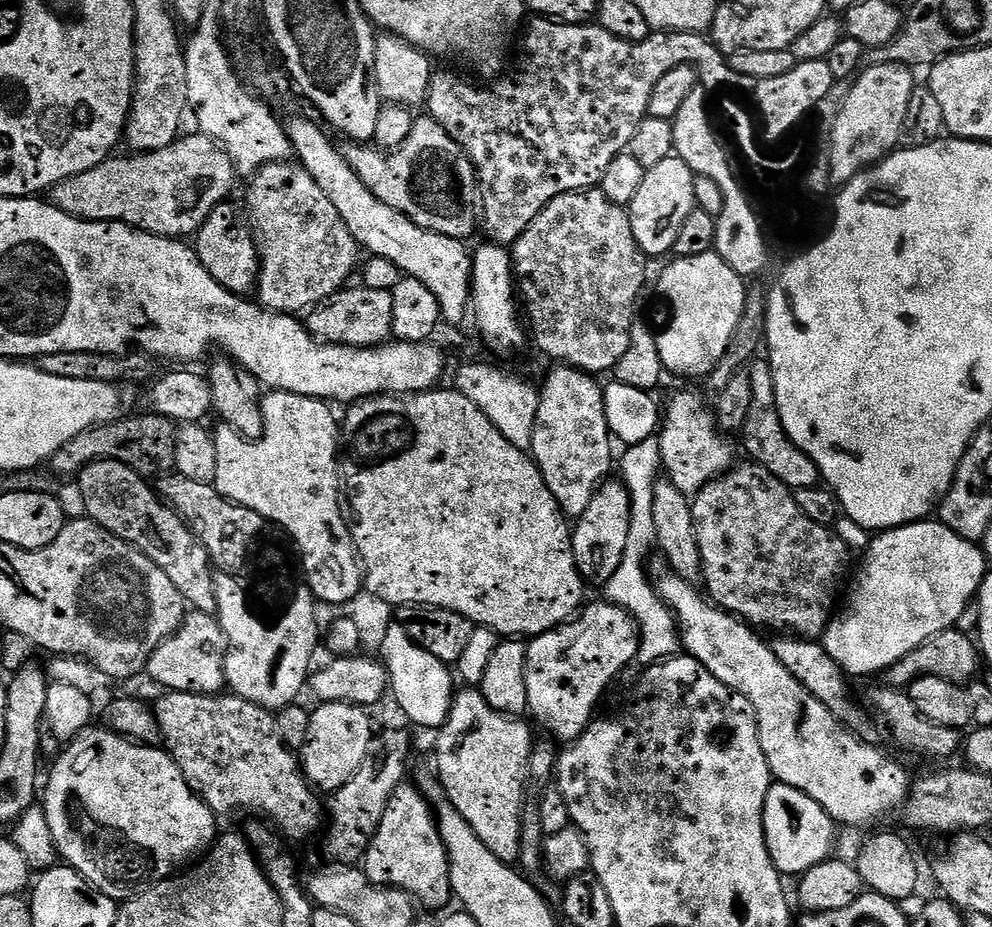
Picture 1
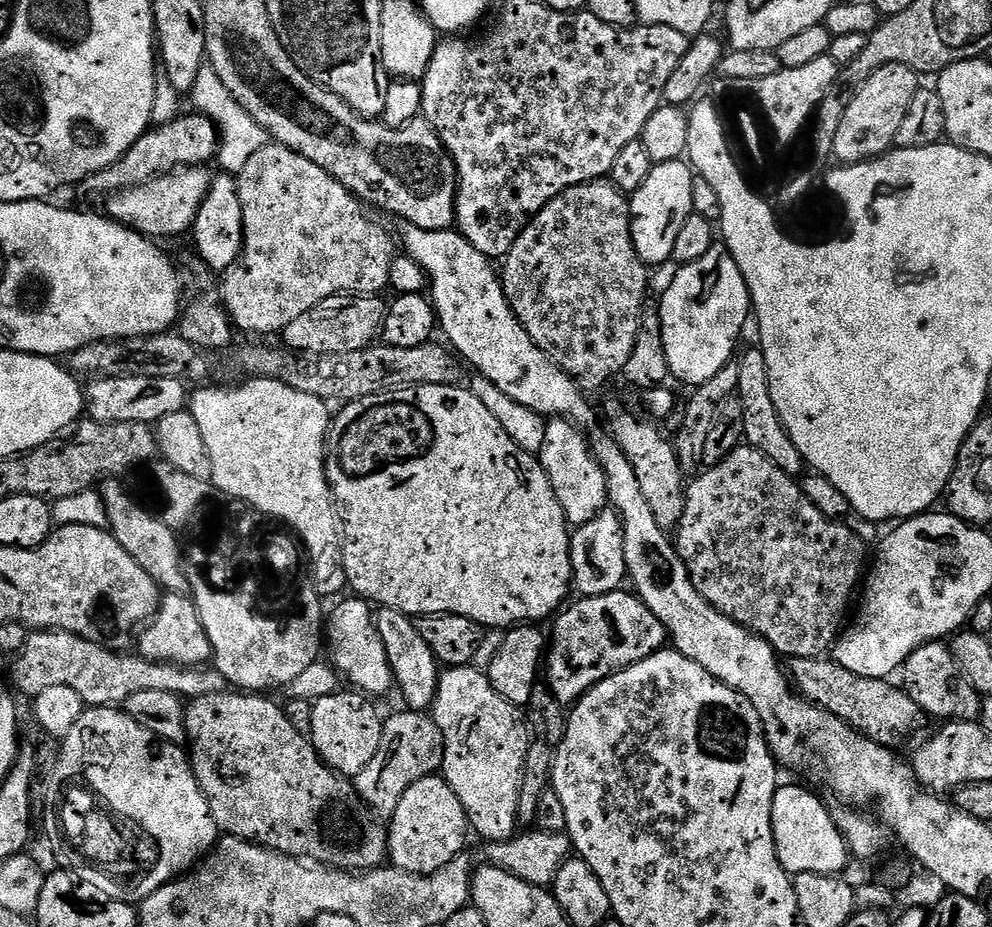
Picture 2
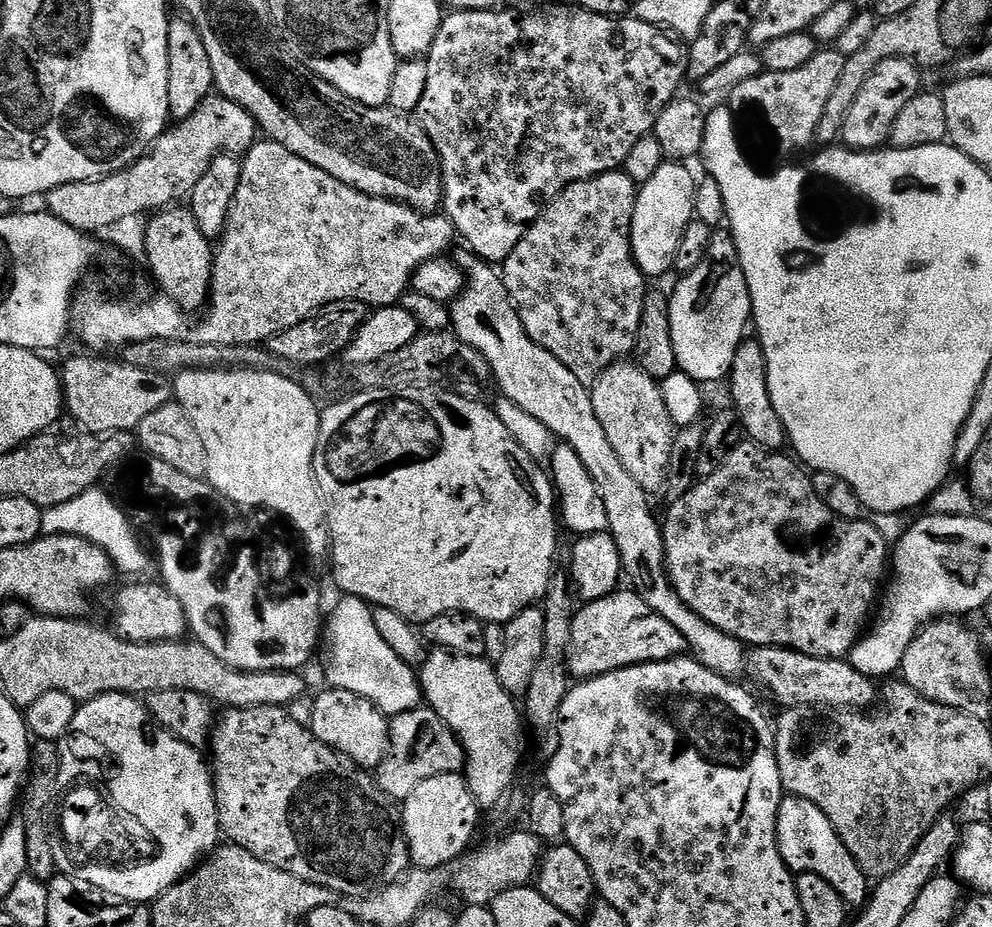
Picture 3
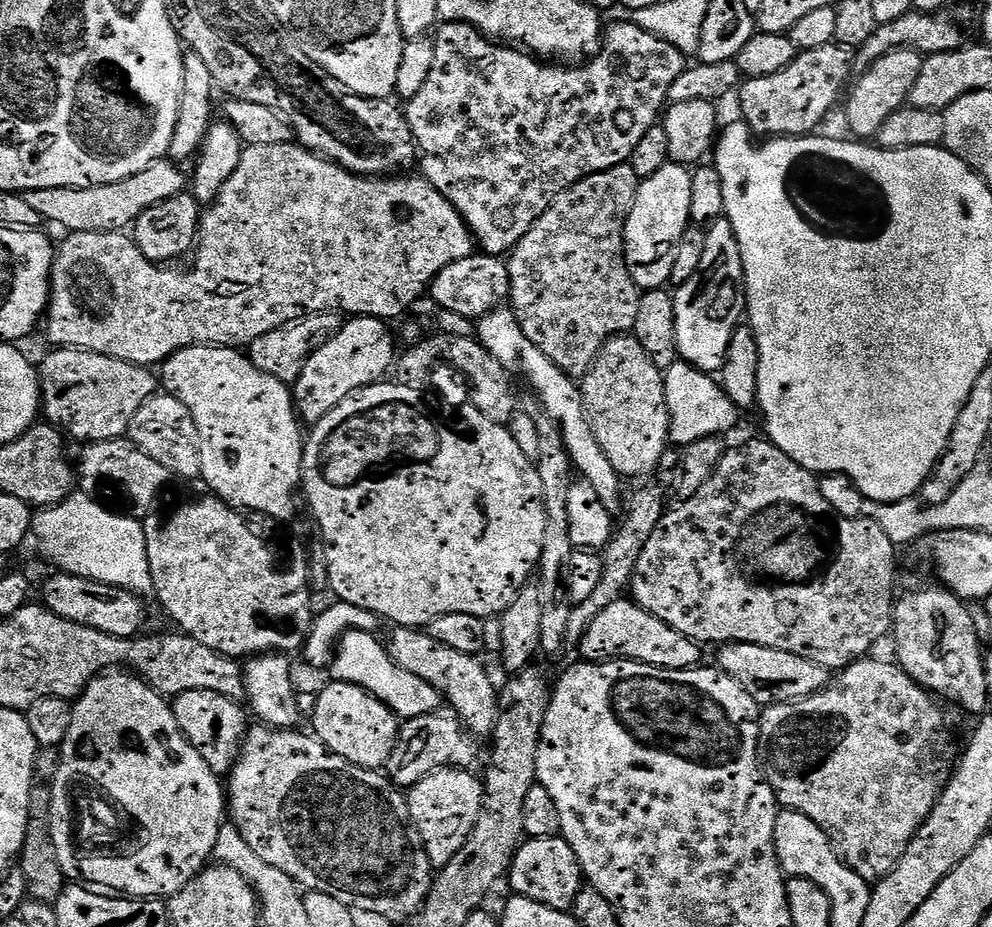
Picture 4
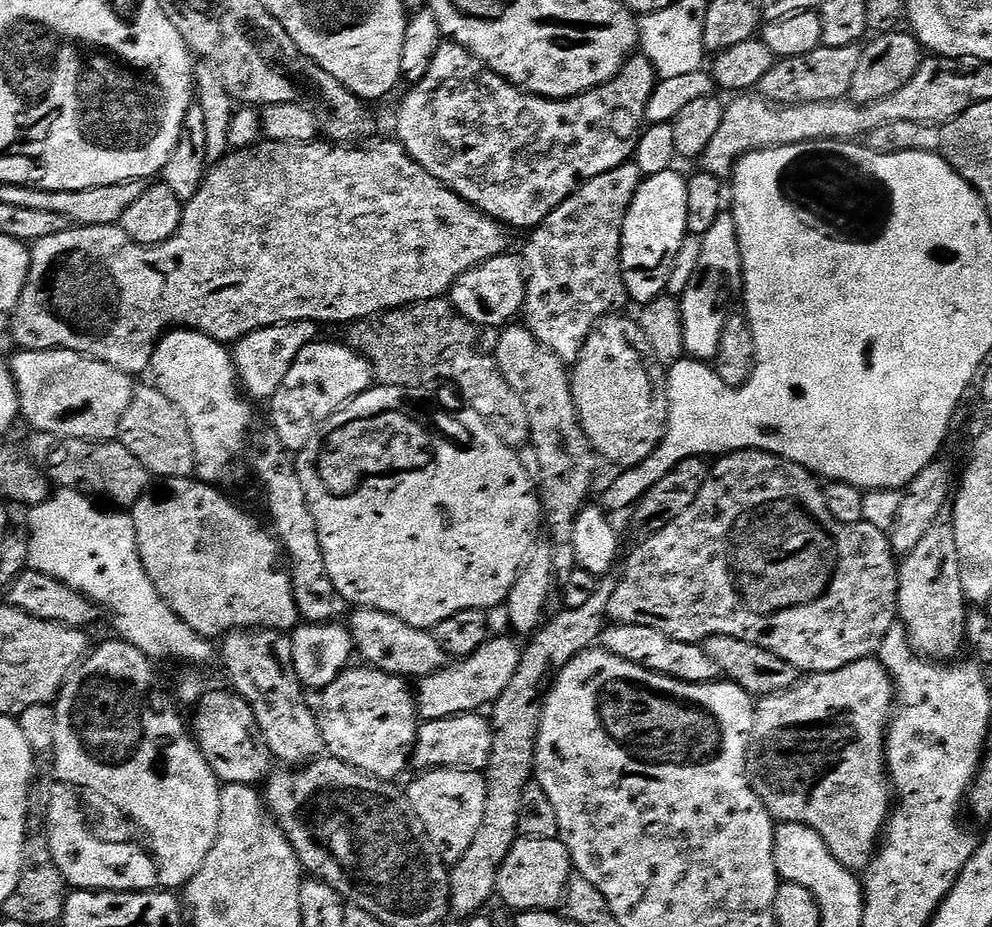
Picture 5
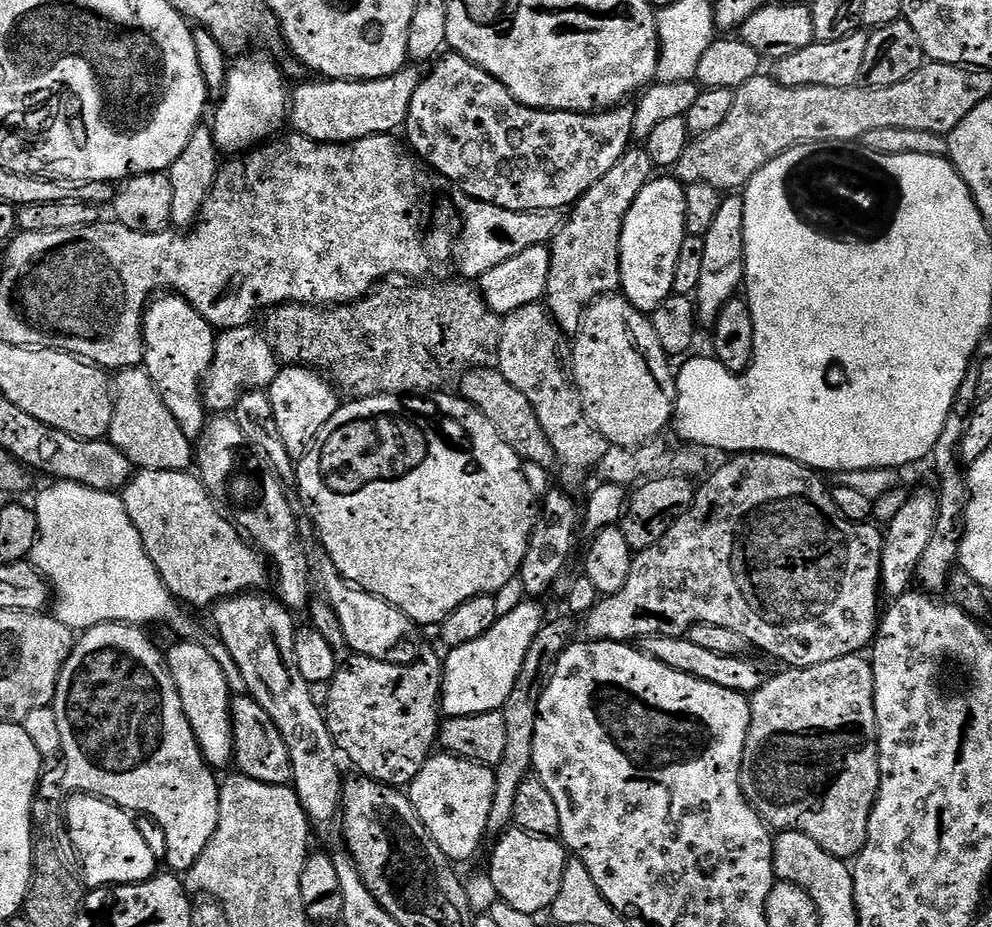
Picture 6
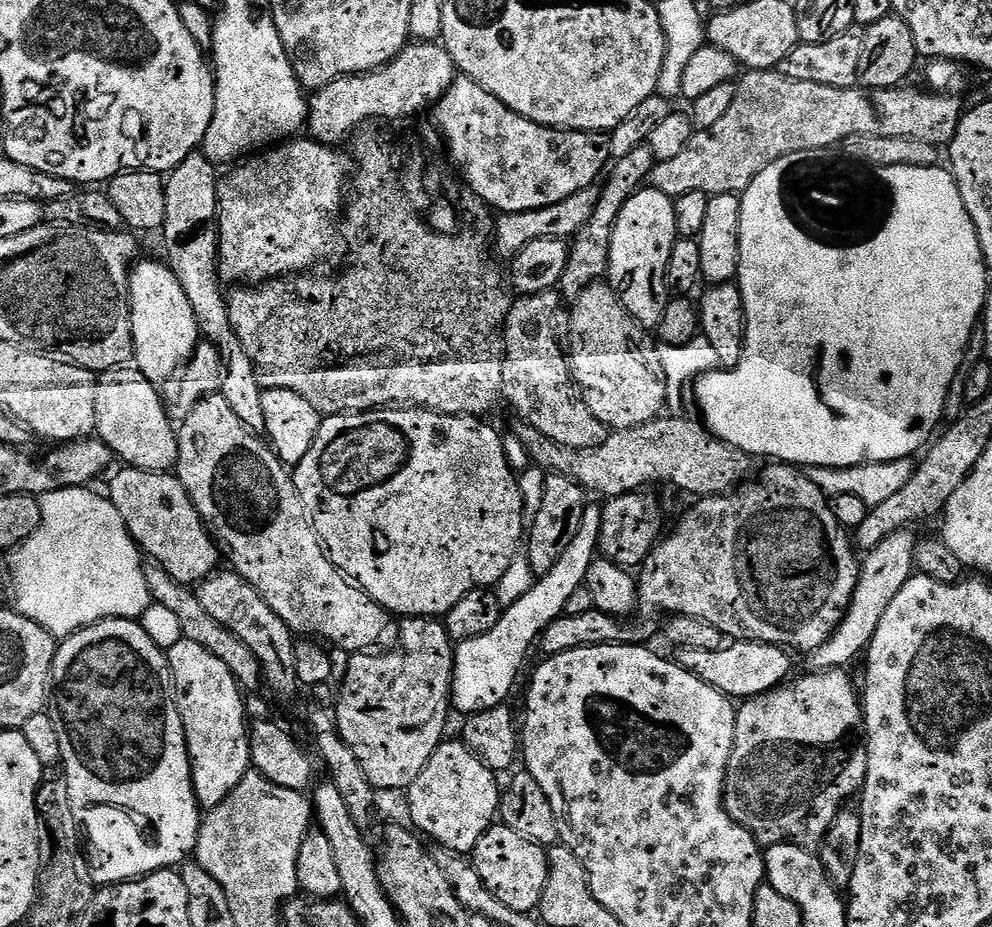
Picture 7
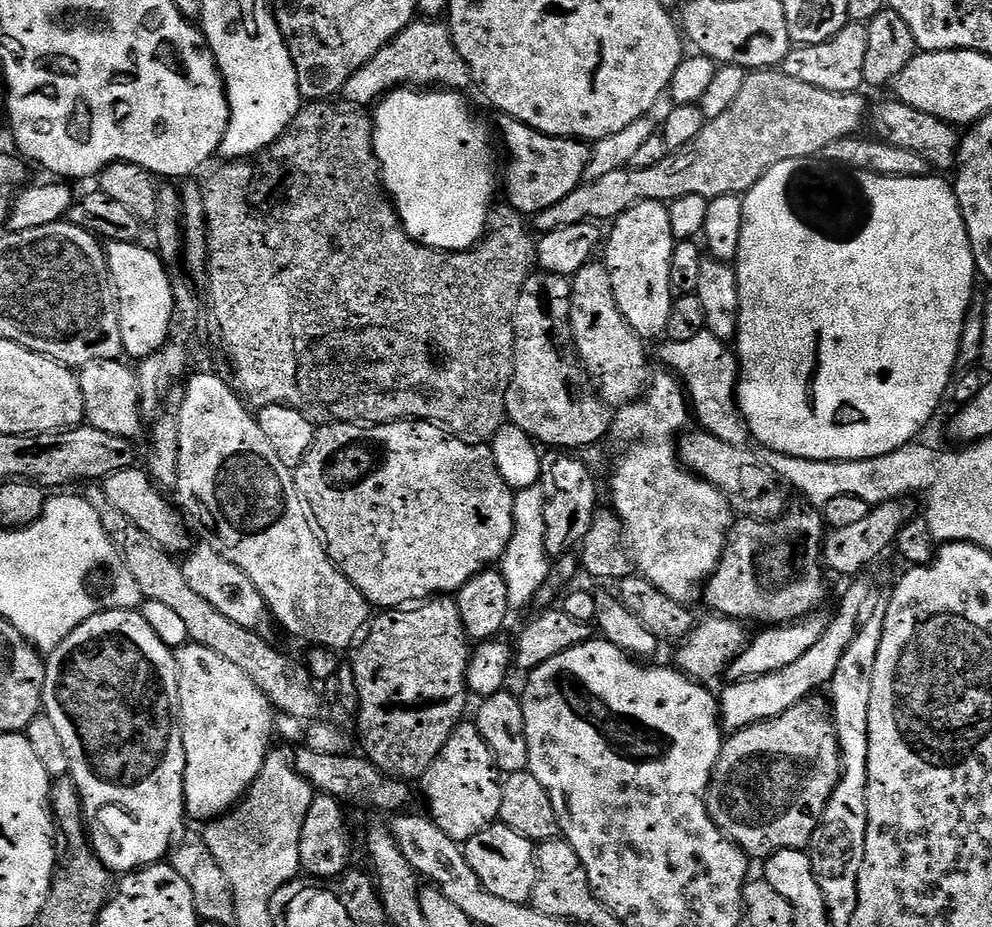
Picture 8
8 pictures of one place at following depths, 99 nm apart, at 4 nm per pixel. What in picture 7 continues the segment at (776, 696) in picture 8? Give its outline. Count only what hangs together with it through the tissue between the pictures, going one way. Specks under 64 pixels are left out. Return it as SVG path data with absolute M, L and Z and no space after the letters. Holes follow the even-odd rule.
M912 530L895 532L890 534L890 538L878 542L876 548L867 549L860 565L860 581L852 595L848 613L835 634L817 652L811 653L813 669L847 669L851 660L859 656L861 659L865 655L869 642L878 630L878 622L882 622L882 614L886 614L890 602L898 598L898 590L902 590L902 586L906 586L906 582L917 571L915 552L918 536L914 533Z

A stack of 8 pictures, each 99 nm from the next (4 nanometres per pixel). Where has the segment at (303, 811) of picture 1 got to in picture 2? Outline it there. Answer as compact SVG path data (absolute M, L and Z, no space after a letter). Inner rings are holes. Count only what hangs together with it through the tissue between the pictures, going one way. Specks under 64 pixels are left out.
M225 690L195 697L184 709L186 722L187 743L190 747L192 769L196 771L196 780L200 784L202 794L208 799L212 817L217 829L225 836L237 836L249 840L251 844L261 844L263 848L270 848L274 852L281 852L283 856L307 858L320 866L339 868L345 872L371 872L373 868L381 867L388 860L388 830L379 819L374 818L367 804L363 803L356 792L356 785L349 777L341 776L335 769L328 767L324 759L317 754L311 739L305 733L294 730L290 718L284 713L283 707L268 700L264 694L245 694L240 690Z

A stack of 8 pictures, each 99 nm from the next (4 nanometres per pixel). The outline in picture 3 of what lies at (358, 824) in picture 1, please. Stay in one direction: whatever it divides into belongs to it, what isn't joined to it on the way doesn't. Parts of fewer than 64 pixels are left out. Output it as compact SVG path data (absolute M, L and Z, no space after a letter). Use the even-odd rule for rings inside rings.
M421 706L391 717L388 725L388 752L374 770L374 779L387 794L389 800L402 802L426 778L438 778L442 774L459 773L464 766L464 748L460 739L446 726L434 709Z

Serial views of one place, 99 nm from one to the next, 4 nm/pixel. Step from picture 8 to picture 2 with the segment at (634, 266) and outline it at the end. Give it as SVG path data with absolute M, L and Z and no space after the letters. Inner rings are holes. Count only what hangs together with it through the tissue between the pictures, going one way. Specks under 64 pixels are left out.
M683 159L653 164L650 170L650 178L646 178L646 182L642 182L642 186L638 186L638 190L631 193L632 241L636 247L636 253L640 255L640 259L645 264L655 266L655 264L669 263L672 260L674 242L678 239L678 234L682 230L682 225L685 224L686 218L693 215L694 212L692 206L693 179L694 169L691 163L685 162Z

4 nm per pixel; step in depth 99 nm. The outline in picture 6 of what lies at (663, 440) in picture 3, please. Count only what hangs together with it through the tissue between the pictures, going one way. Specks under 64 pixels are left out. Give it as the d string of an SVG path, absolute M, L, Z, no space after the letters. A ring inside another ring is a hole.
M623 295L601 296L586 309L580 329L574 334L572 344L572 370L570 376L579 392L582 410L594 428L607 438L609 445L617 448L636 448L661 435L664 427L674 420L674 400L664 389L664 384L652 373L648 360L636 349L632 340L655 341L654 326L645 313L639 312Z

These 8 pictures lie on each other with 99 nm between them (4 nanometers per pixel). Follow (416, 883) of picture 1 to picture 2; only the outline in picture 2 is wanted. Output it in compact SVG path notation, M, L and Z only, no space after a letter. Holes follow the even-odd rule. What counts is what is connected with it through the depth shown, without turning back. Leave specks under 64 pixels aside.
M440 774L422 778L422 782L414 782L410 790L402 794L402 802L398 802L398 810L394 810L387 830L391 867L419 876L429 876L442 870L446 862L454 862L454 858L465 851L464 843L470 837L466 810L462 802L458 802L458 794L450 790Z

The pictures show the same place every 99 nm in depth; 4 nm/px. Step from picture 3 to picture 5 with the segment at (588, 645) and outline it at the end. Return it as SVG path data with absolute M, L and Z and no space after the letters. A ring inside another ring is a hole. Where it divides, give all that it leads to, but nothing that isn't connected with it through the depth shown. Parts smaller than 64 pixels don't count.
M648 622L643 624L609 623L602 633L602 647L605 652L626 658L635 664L641 664L651 672L661 672L663 676L673 676L675 680L711 684L718 676L716 663L705 654L700 644L670 638L661 632L659 627Z

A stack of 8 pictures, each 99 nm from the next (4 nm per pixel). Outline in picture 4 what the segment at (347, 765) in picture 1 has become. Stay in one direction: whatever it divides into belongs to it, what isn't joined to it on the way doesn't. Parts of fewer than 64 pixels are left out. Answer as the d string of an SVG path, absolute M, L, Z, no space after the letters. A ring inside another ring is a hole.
M328 682L324 689L319 689L316 705L310 714L310 720L312 720L313 728L311 728L311 731L320 743L328 747L329 752L346 758L351 764L356 764L360 768L383 769L396 745L398 735L397 716L382 701L374 698L369 692L362 690L356 684Z

